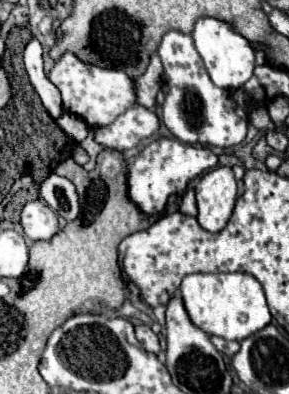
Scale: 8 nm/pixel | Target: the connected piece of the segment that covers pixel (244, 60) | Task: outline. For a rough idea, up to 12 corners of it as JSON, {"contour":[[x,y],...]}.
{"contour":[[202,17],[192,39],[218,87],[252,77],[254,51],[228,21]]}

